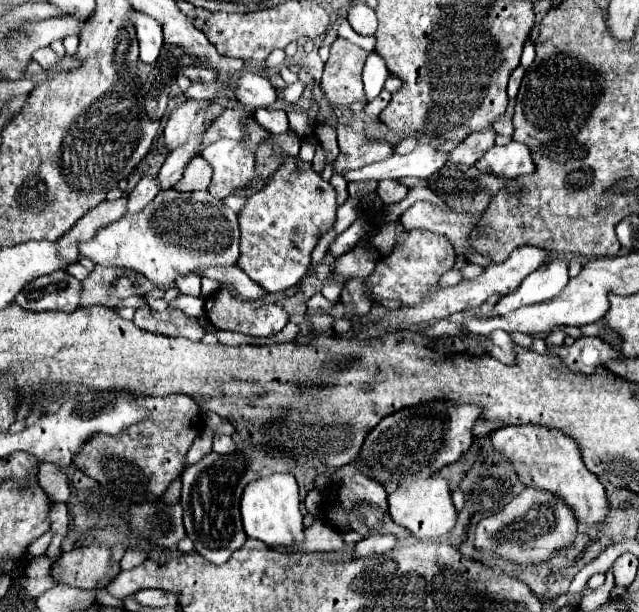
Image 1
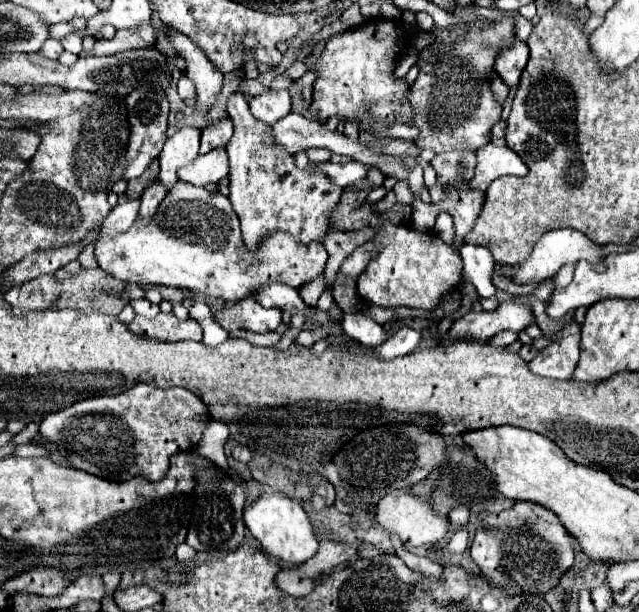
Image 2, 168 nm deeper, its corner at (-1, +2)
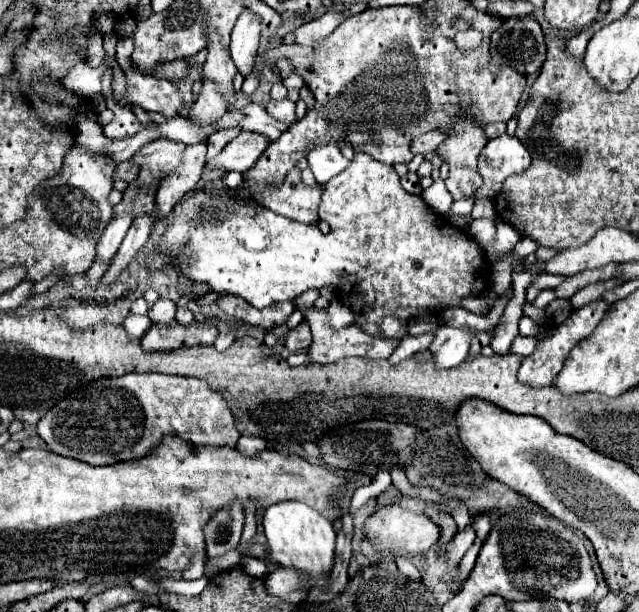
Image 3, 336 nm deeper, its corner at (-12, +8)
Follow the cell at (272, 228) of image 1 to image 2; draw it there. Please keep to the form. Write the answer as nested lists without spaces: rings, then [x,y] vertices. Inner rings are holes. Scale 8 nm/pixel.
[[[241,92],[231,94],[227,114],[235,126],[235,134],[225,146],[231,166],[229,200],[241,220],[243,242],[249,252],[257,254],[261,240],[273,232],[287,232],[305,246],[311,242],[321,242],[331,230],[331,212],[341,200],[343,188],[325,178],[325,174],[317,172],[311,164],[297,168],[293,154],[273,144],[269,124],[257,120],[249,112],[247,100]]]

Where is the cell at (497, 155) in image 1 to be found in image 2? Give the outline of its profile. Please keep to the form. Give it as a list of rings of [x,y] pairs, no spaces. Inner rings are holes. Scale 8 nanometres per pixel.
[[[487,144],[477,150],[477,168],[469,186],[473,190],[487,190],[489,184],[501,176],[527,176],[527,172],[525,162],[509,146]]]

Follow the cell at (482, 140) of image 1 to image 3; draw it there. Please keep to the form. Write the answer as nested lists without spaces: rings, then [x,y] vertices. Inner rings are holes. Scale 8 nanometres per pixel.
[[[450,168],[450,176],[446,178],[446,188],[454,200],[472,198],[474,192],[482,186],[482,176],[468,168]]]

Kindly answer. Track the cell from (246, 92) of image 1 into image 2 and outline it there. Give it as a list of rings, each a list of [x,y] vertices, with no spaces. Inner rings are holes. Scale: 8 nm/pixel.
[[[269,90],[249,100],[251,114],[267,124],[275,124],[291,112],[291,98],[287,90]]]

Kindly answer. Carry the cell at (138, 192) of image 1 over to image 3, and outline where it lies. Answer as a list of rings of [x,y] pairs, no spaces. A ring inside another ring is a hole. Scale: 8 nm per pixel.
[[[122,214],[122,216],[114,218],[114,220],[106,226],[100,242],[96,244],[96,258],[98,258],[100,262],[110,262],[110,260],[114,258],[114,254],[116,254],[120,242],[124,240],[124,236],[126,236],[132,220],[134,220],[134,218],[132,218],[130,214]]]

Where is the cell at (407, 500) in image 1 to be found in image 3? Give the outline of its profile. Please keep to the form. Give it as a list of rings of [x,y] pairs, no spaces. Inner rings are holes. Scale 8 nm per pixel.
[[[388,504],[388,506],[378,508],[366,520],[364,536],[374,546],[376,552],[408,552],[412,556],[420,556],[438,542],[440,530],[426,514],[414,514],[398,504]]]

